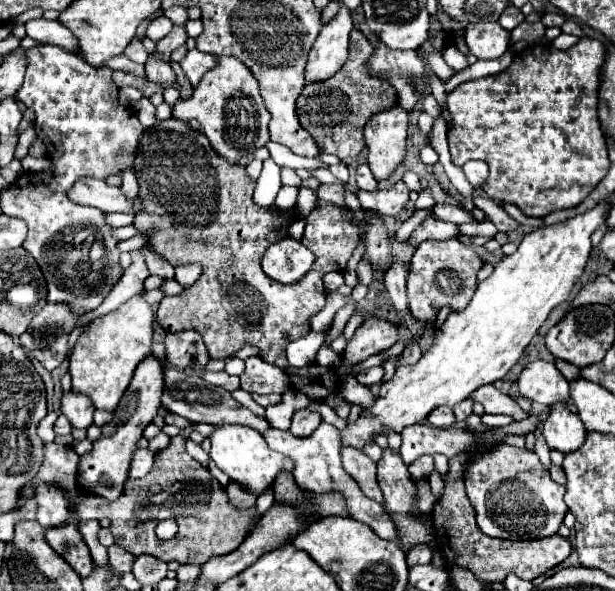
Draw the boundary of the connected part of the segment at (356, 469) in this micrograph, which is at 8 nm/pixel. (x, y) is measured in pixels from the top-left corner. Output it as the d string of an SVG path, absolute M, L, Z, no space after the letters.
M342 447L340 455L342 455L342 467L348 471L350 477L354 477L362 493L378 501L380 505L384 505L384 499L382 499L382 493L378 491L378 481L376 481L376 463L360 449L354 449L354 447Z

